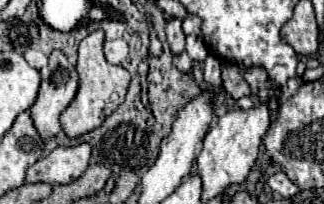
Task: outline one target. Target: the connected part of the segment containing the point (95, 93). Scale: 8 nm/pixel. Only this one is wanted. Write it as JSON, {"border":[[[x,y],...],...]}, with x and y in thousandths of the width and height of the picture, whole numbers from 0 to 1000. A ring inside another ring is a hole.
{"border":[[[293,142],[244,211],[244,299],[238,299],[244,446],[219,495],[219,515],[188,554],[188,613],[207,672],[244,672],[299,632],[386,495],[404,368],[373,319],[330,309],[318,270],[318,201],[324,201],[318,142]]]}

